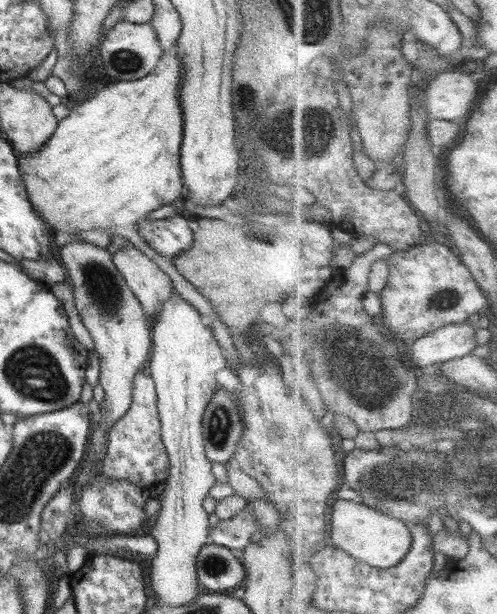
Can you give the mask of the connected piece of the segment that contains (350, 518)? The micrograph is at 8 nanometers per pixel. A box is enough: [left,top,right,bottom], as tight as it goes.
[330,500,415,569]

